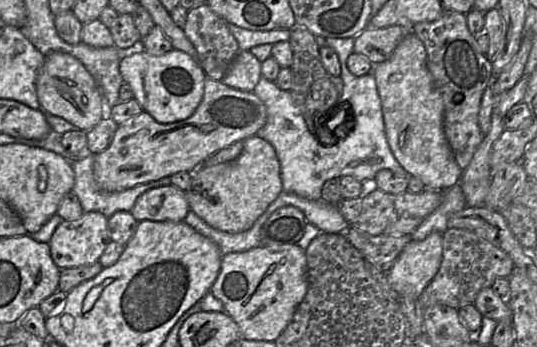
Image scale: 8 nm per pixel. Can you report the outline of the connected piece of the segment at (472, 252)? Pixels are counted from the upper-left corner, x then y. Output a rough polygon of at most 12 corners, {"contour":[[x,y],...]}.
{"contour":[[448,228],[422,309],[473,304],[511,257],[476,233]]}

